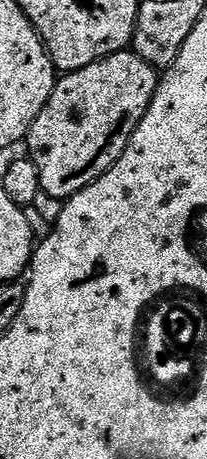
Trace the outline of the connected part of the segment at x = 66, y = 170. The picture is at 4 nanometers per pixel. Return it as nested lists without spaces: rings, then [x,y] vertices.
[[[127,50],[106,56],[75,72],[65,73],[55,83],[44,110],[40,110],[36,122],[32,122],[30,135],[24,141],[25,147],[30,147],[29,159],[33,160],[36,170],[40,170],[40,186],[47,197],[50,195],[57,202],[69,200],[96,182],[96,178],[103,176],[118,161],[136,126],[144,118],[158,88],[159,79],[159,69],[148,66],[144,58]]]

